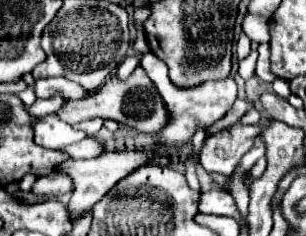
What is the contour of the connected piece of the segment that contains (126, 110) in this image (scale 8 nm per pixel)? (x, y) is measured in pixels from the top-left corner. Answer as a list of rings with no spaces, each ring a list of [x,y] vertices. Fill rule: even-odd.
[[[136,67],[134,73],[126,81],[110,77],[96,95],[88,95],[88,99],[80,99],[80,101],[70,101],[56,113],[56,117],[60,117],[62,121],[68,121],[70,125],[80,123],[84,119],[102,117],[102,119],[114,119],[118,123],[126,123],[142,133],[160,131],[160,127],[164,127],[164,123],[168,123],[166,115],[168,115],[168,111],[164,111],[164,107],[160,103],[160,95],[142,67]]]

